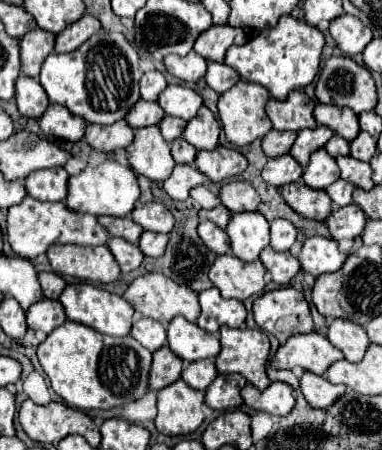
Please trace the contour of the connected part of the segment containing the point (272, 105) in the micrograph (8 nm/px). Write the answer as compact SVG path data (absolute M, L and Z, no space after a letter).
M295 90L283 102L269 98L265 110L275 130L299 132L303 128L317 126L313 118L313 108L315 108L315 100L311 100L303 90Z

